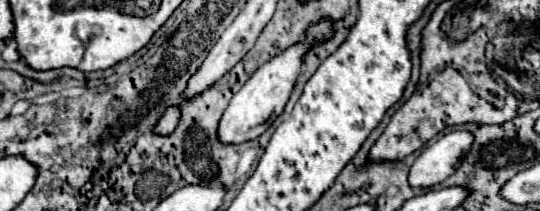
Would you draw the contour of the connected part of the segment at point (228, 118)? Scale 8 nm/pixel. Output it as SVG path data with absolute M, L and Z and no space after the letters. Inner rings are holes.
M320 21L316 25L310 25L306 31L306 41L300 45L294 45L290 49L286 49L284 53L276 55L274 59L270 59L268 63L264 63L246 83L244 87L232 97L228 109L224 111L220 125L218 125L218 139L222 143L232 143L232 145L240 145L246 141L254 141L256 137L260 137L272 123L274 119L282 113L292 87L300 75L302 69L302 57L306 53L306 49L318 41L324 41L332 35L332 25L330 21Z

